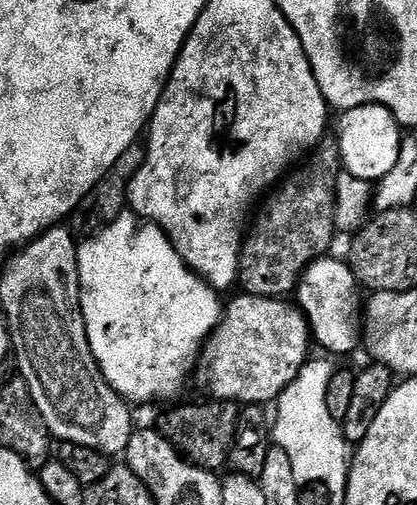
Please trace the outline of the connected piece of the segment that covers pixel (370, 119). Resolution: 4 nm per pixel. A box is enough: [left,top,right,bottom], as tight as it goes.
[338,106,400,184]

